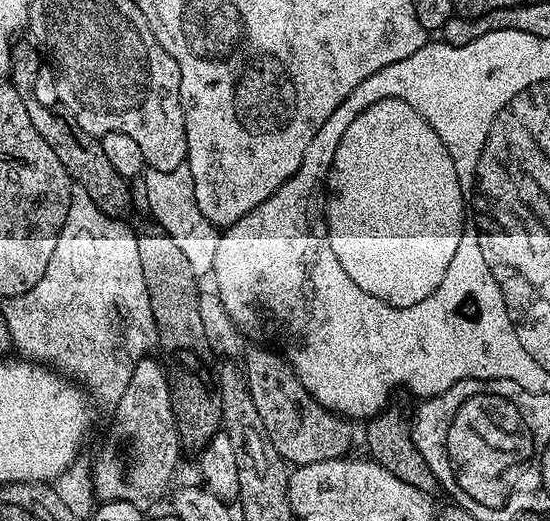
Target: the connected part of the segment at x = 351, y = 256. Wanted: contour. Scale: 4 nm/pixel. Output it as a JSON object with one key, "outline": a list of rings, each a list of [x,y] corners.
{"outline":[[[386,98],[372,103],[362,114],[355,116],[354,120],[346,128],[345,133],[342,134],[342,138],[339,139],[338,149],[335,150],[331,162],[331,170],[328,172],[325,220],[331,250],[333,250],[334,256],[338,258],[338,264],[362,290],[367,292],[368,296],[376,297],[392,308],[405,308],[406,306],[422,303],[441,284],[442,278],[446,276],[446,269],[450,266],[451,259],[457,253],[458,243],[461,241],[464,230],[464,195],[462,194],[461,183],[458,182],[454,160],[451,158],[445,143],[442,142],[442,138],[438,137],[434,128],[404,99]]]}

